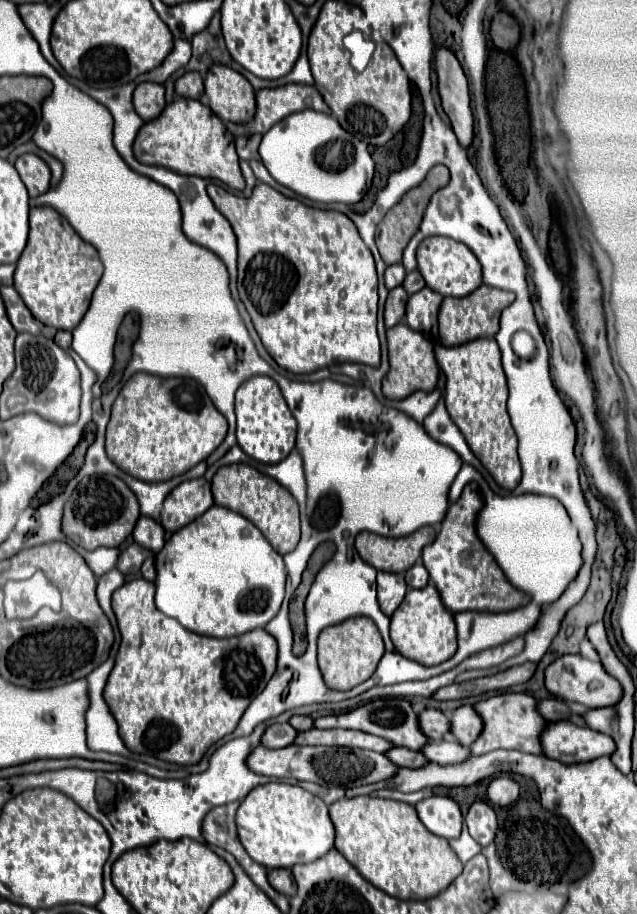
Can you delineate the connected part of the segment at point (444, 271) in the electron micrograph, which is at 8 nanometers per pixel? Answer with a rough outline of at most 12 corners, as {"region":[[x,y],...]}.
{"region":[[425,238],[419,272],[441,296],[467,296],[483,284],[465,244]]}

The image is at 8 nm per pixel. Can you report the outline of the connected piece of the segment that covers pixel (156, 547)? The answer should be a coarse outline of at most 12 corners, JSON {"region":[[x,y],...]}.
{"region":[[141,516],[133,538],[157,554],[165,544],[165,528]]}

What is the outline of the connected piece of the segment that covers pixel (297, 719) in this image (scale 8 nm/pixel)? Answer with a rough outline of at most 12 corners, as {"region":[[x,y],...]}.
{"region":[[293,716],[289,724],[299,730],[311,730],[311,716]]}

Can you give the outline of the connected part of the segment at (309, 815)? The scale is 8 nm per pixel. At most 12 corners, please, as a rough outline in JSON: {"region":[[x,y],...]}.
{"region":[[301,786],[253,788],[239,840],[269,870],[335,848],[329,806]]}

